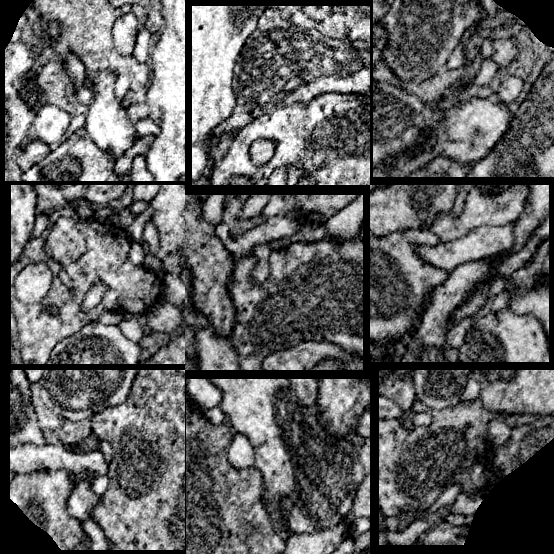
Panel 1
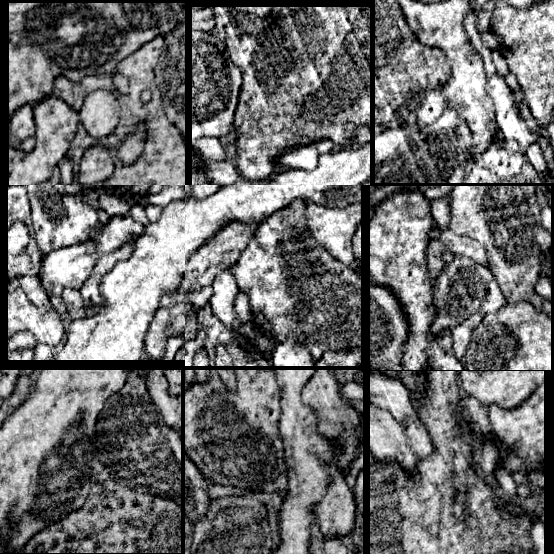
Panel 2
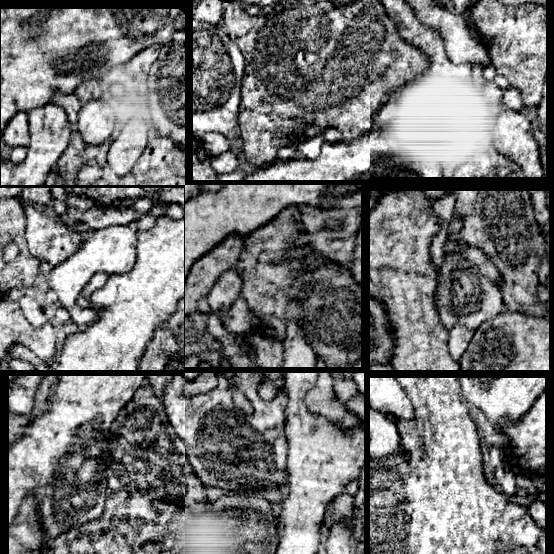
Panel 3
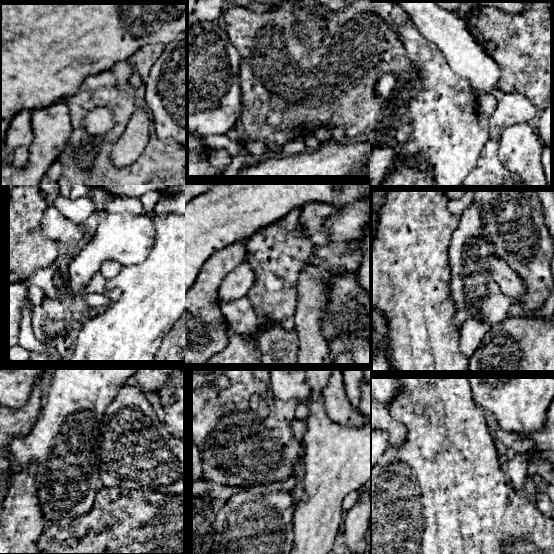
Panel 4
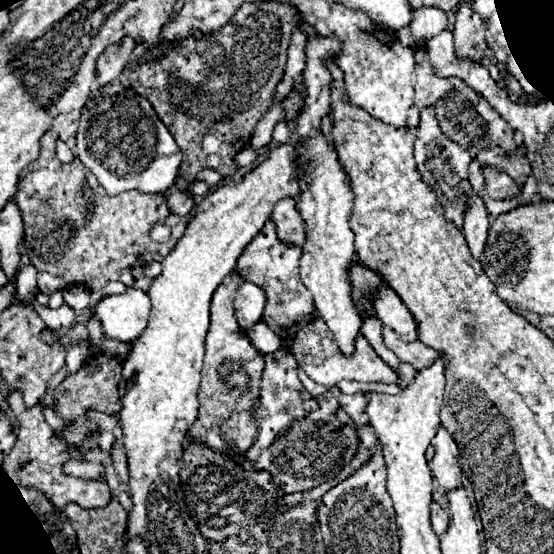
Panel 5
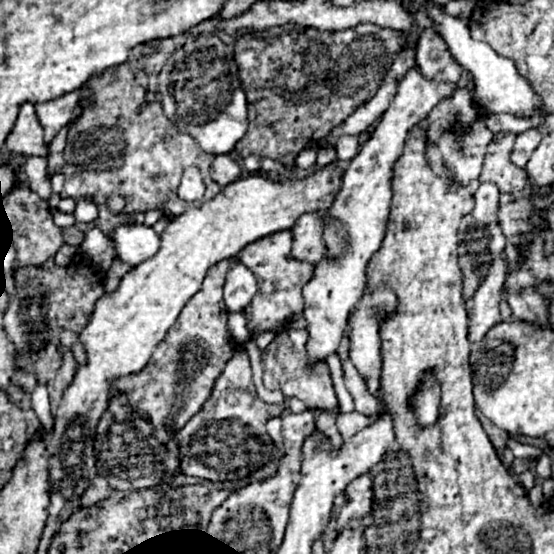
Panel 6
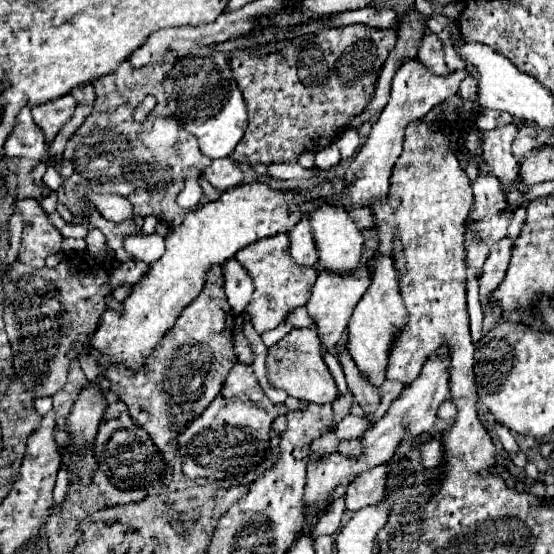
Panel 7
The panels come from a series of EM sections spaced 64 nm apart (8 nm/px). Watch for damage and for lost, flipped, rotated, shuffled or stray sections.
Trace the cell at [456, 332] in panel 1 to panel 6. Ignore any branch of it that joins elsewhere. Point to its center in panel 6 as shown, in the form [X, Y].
[486, 302]

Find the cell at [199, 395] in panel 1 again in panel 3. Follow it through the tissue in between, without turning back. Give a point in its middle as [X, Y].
[310, 149]

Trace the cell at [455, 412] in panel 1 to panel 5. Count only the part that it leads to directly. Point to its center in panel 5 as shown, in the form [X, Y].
[465, 116]

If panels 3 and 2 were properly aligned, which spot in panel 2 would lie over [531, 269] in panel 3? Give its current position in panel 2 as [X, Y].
[534, 265]

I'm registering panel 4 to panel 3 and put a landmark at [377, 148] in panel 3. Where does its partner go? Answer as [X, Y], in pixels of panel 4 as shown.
[382, 158]

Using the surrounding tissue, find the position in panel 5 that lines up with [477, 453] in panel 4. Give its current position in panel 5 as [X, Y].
[527, 346]

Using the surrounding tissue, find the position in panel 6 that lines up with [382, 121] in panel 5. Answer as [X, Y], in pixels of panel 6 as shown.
[440, 182]

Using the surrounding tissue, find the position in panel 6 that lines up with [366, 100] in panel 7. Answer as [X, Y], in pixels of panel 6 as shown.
[369, 102]

